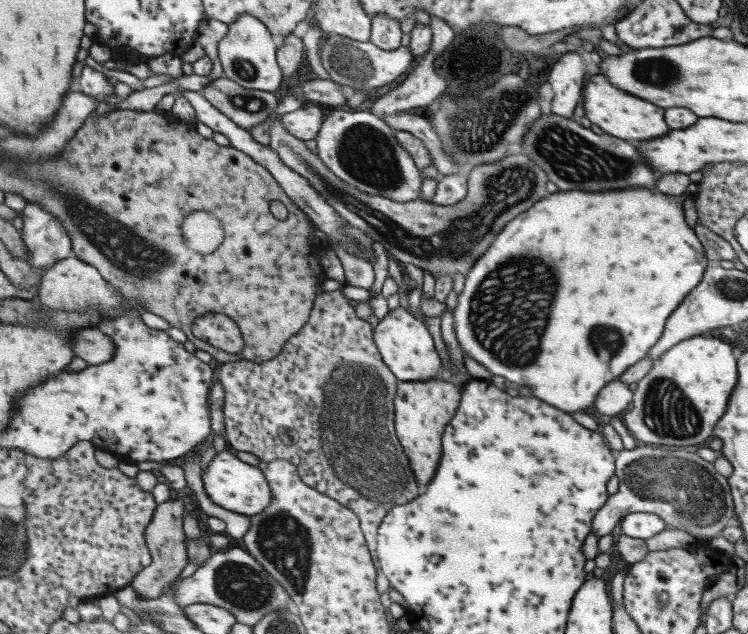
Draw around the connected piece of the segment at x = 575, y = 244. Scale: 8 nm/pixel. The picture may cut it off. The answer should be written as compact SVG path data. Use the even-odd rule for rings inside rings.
M635 188L635 190L611 190L611 192L579 192L579 190L557 191L549 194L531 210L523 212L498 234L495 242L491 243L489 252L486 252L474 268L465 277L462 293L458 296L457 306L453 310L453 327L456 339L462 352L468 354L473 360L484 366L487 371L495 376L505 376L514 384L527 386L538 400L554 405L567 413L583 412L587 410L595 394L598 394L607 383L614 381L622 372L626 371L633 363L641 360L656 344L663 330L663 322L667 316L677 308L679 300L684 298L702 280L702 274L709 261L706 259L703 247L693 232L687 226L683 216L680 195L669 195L659 192L655 188ZM505 294L509 294L509 322L489 322L491 318L499 318L501 308L505 308ZM555 316L555 334L539 334L539 328L547 328L551 318Z

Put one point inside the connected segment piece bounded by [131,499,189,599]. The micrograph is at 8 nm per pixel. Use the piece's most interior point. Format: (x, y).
(166, 536)

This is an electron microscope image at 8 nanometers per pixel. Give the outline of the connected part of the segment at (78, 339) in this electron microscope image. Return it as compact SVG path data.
M82 329L74 333L72 339L77 356L87 360L91 366L99 366L113 360L117 346L103 330Z

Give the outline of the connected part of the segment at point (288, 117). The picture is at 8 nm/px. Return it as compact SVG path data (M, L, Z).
M307 104L283 115L283 124L301 140L317 139L325 120L320 104Z

